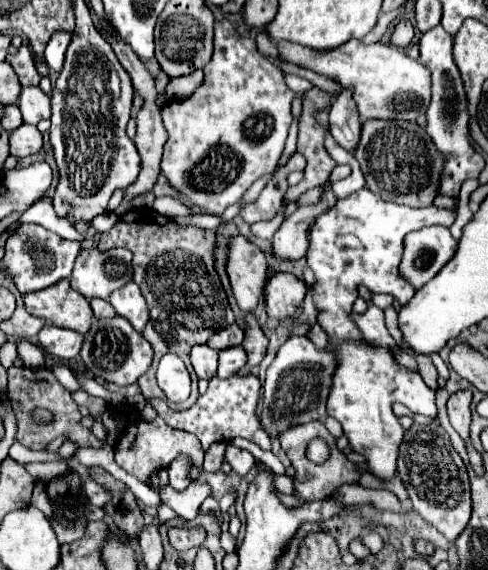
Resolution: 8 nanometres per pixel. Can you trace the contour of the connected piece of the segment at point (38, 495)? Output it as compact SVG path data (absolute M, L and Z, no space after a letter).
M37 482L33 489L31 504L38 507L44 514L46 514L47 519L50 520L53 511L45 490L46 484L44 482Z

